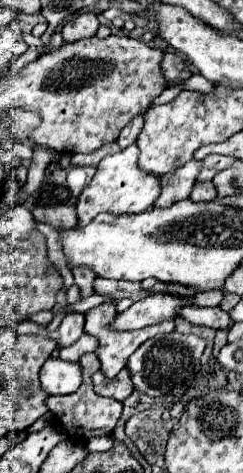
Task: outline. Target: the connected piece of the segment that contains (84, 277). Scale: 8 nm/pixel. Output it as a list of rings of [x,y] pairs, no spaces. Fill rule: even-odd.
[[[80,267],[80,269],[72,269],[72,274],[74,277],[74,283],[80,287],[82,291],[82,297],[88,297],[92,295],[92,283],[96,279],[96,275],[92,273],[92,269],[86,269],[86,267]]]

